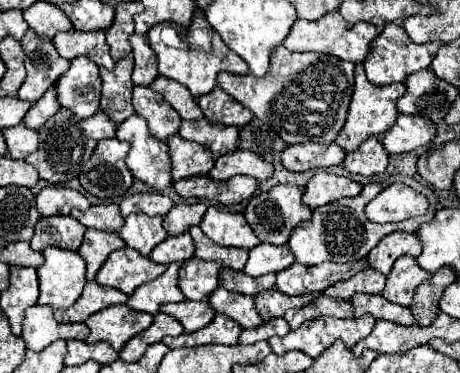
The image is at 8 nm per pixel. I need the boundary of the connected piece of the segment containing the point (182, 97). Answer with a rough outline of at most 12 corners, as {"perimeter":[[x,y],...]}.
{"perimeter":[[157,76],[159,92],[183,120],[199,120],[203,112],[185,86]]}

